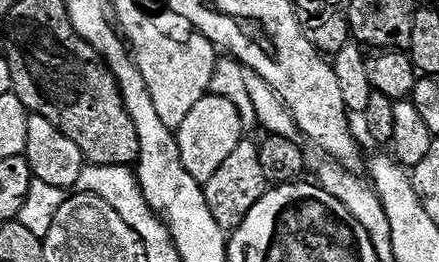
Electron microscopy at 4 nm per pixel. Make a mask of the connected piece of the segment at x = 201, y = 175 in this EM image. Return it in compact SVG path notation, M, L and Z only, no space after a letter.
M208 93L204 99L197 101L197 105L193 105L189 117L185 117L185 121L181 121L177 129L179 152L185 169L196 181L206 185L209 177L213 177L213 173L221 169L229 153L233 153L233 149L237 149L237 145L244 142L245 135L243 134L245 134L245 128L241 113L234 104L227 99Z

